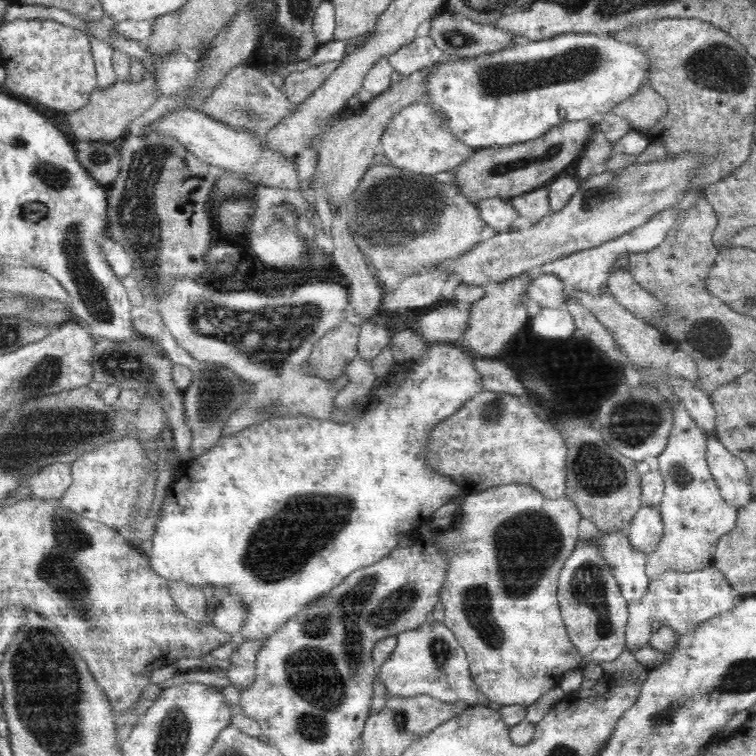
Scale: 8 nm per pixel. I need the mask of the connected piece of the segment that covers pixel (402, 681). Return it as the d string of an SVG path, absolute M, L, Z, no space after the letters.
M429 619L422 627L403 631L397 636L392 656L384 662L376 680L380 680L391 697L428 695L442 702L465 702L468 707L478 704L477 686L472 679L467 654L454 632L443 622Z

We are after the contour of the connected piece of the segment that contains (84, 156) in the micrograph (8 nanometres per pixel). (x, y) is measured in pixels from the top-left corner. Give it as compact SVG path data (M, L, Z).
M83 141L76 147L76 155L78 161L98 183L108 186L118 178L123 162L118 148L110 144L100 144L100 141L94 141L94 144Z

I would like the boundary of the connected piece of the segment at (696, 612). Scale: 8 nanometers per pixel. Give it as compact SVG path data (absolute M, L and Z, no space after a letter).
M713 565L694 572L668 570L654 580L650 578L648 592L644 598L628 601L629 620L625 635L627 650L634 652L649 645L654 621L658 621L662 626L674 628L679 636L686 635L697 630L708 620L731 612L736 606L730 583Z

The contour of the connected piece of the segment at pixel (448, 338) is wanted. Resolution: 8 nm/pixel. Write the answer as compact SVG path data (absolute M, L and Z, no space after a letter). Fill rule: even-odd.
M456 305L444 306L426 312L413 328L428 343L448 343L456 341L465 333L469 318L470 313L458 310Z

